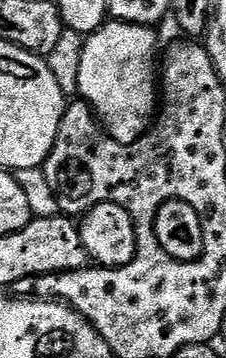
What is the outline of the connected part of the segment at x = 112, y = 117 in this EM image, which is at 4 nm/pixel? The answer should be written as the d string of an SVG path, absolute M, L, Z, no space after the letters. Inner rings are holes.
M109 20L98 31L87 34L82 47L82 63L78 66L79 96L91 107L105 133L119 145L134 143L148 132L158 108L158 53L155 28L132 25L129 21Z

